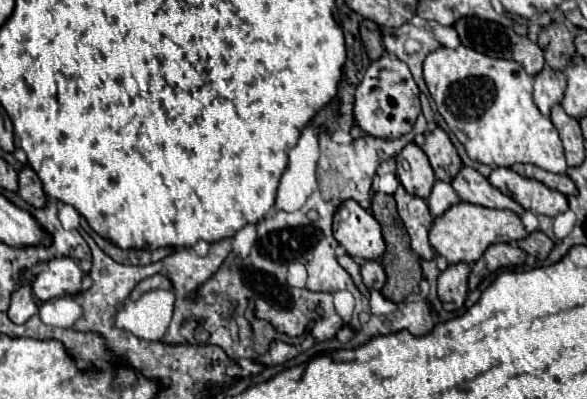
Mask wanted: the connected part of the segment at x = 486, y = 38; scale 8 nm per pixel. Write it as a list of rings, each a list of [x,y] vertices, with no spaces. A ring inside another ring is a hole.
[[[468,16],[468,18],[460,18],[456,24],[454,24],[456,32],[458,32],[458,38],[462,42],[462,46],[468,46],[476,52],[482,52],[486,56],[494,56],[494,58],[506,58],[506,60],[516,60],[524,66],[524,70],[534,76],[534,72],[540,72],[544,68],[544,56],[542,56],[542,50],[536,42],[528,40],[528,36],[520,36],[516,34],[512,28],[506,28],[498,22],[490,22],[490,20],[480,20],[480,18],[474,18],[474,16]]]

